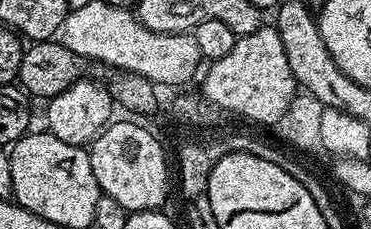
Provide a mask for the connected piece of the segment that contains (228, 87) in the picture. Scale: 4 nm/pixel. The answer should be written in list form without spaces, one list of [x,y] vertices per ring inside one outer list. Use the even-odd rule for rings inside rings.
[[[262,24],[255,32],[240,35],[231,52],[221,58],[221,64],[215,65],[217,68],[207,68],[211,71],[211,78],[206,78],[209,90],[207,91],[207,86],[199,86],[199,90],[218,111],[230,110],[231,113],[242,114],[253,122],[275,124],[287,113],[293,98],[299,93],[276,25]]]

